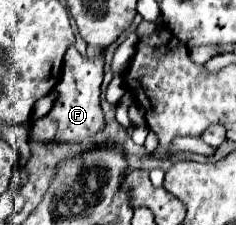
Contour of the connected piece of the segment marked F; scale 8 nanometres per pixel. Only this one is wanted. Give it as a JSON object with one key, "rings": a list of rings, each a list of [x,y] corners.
{"rings":[[[71,47],[69,53],[65,53],[61,79],[57,83],[57,91],[61,93],[61,97],[57,99],[53,109],[43,119],[33,121],[31,133],[33,133],[35,141],[45,141],[45,143],[73,141],[73,139],[83,139],[83,137],[95,135],[97,131],[103,129],[105,119],[103,119],[101,105],[99,105],[99,95],[101,95],[99,87],[103,81],[103,65],[105,65],[103,53],[93,59],[81,57],[75,47]]]}

